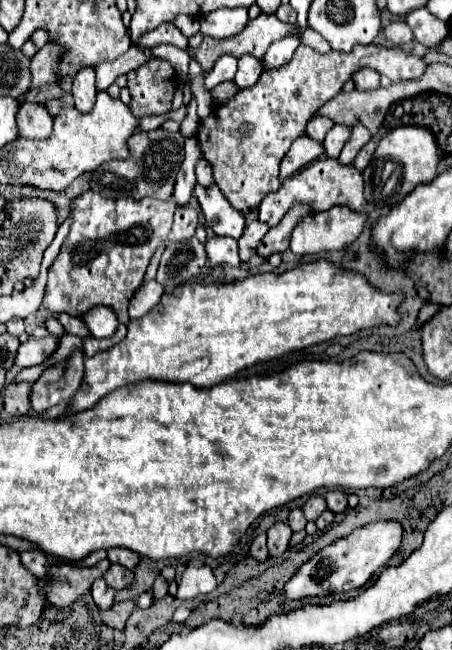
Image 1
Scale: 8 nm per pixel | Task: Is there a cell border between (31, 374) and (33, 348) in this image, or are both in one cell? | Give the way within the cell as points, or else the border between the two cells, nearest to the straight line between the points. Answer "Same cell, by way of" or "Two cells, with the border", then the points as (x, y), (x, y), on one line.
Two cells, with the border (17, 369), (22, 370), (24, 368), (40, 365), (45, 359), (51, 357)

